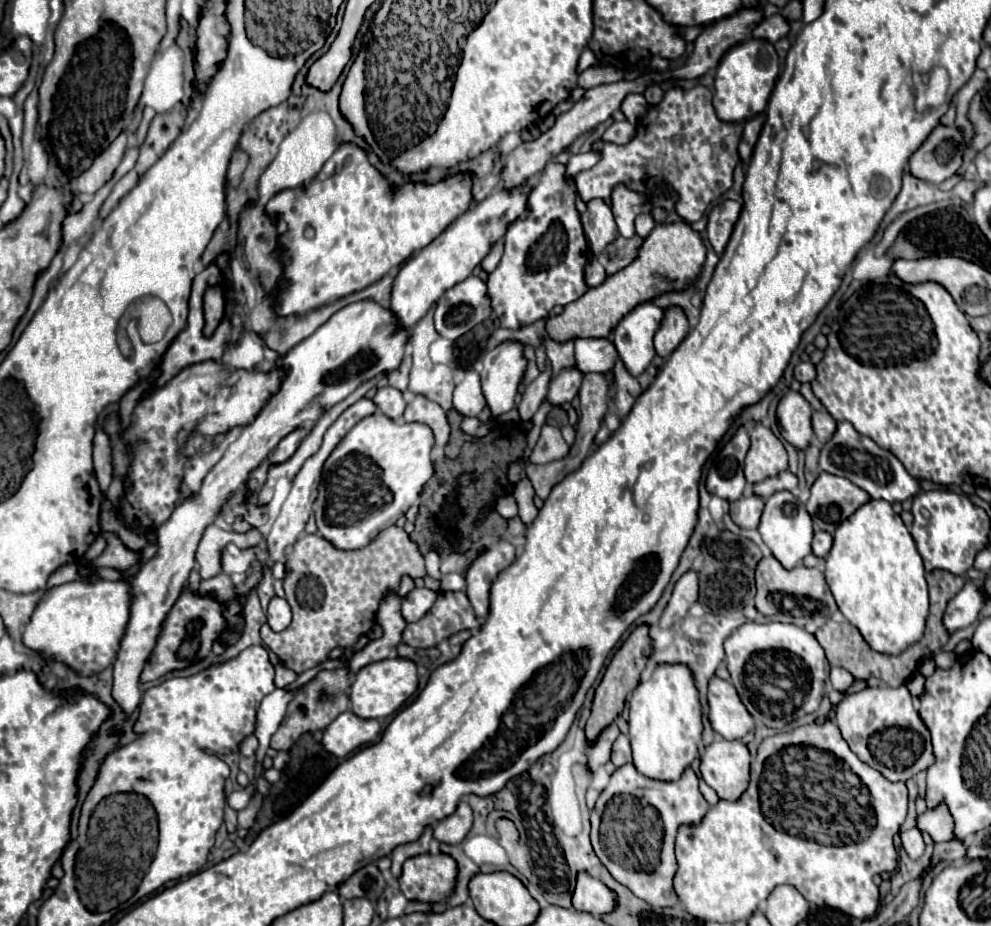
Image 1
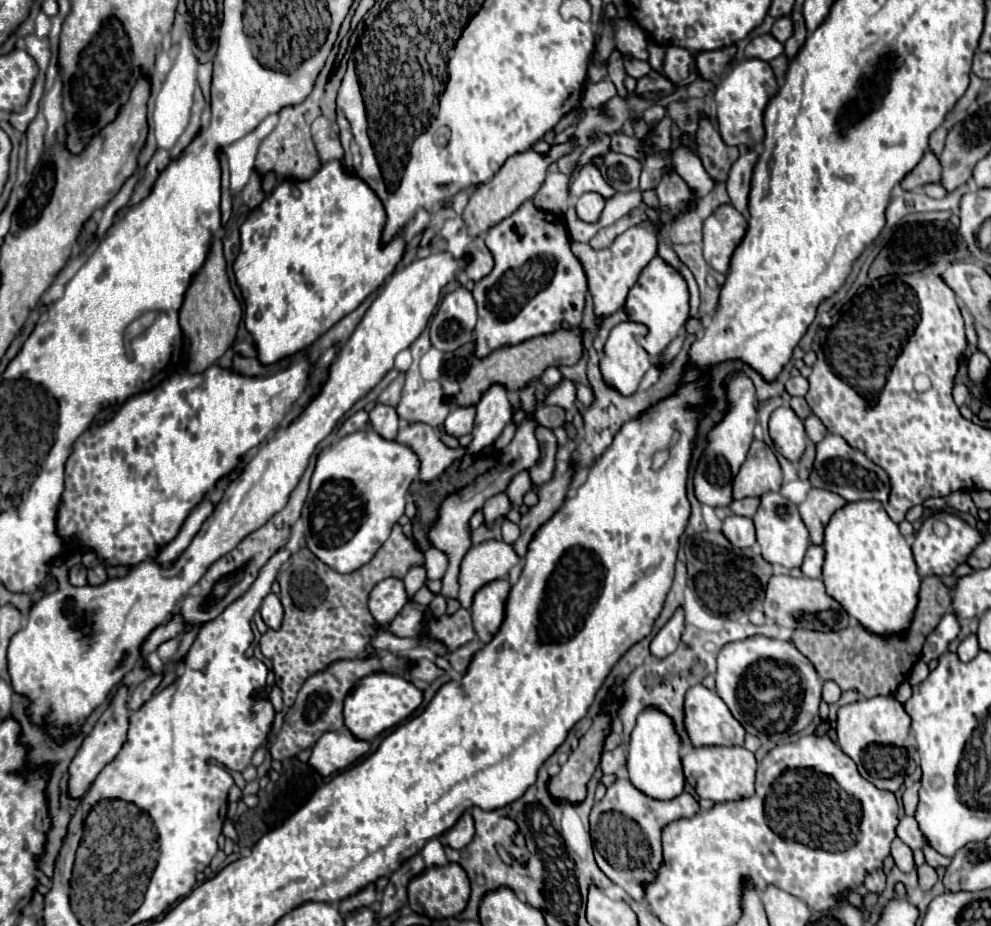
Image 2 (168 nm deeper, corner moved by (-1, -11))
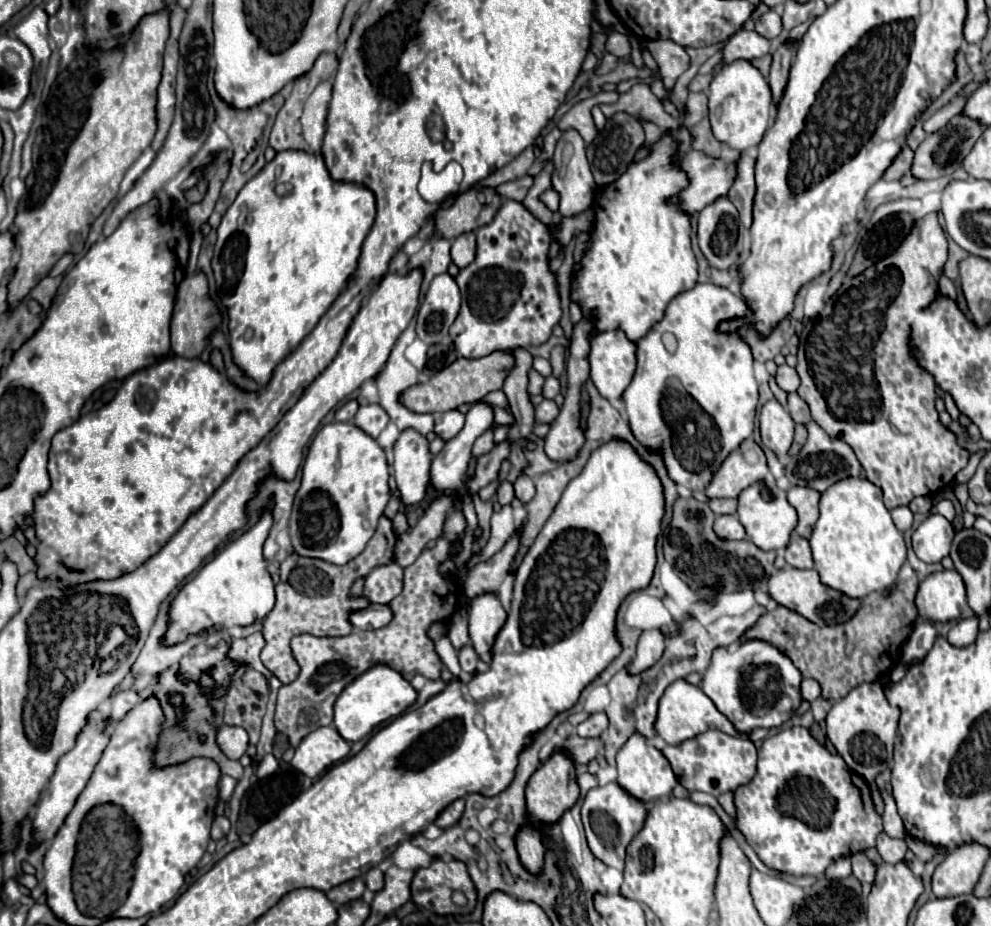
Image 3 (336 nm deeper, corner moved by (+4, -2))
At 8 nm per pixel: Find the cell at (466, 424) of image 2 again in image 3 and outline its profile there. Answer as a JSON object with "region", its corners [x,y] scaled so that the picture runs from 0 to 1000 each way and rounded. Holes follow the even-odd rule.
{"region":[[[453,443],[447,445],[445,451],[439,456],[439,467],[447,475],[455,475],[467,462],[467,458],[469,458],[469,447],[463,443]]]}

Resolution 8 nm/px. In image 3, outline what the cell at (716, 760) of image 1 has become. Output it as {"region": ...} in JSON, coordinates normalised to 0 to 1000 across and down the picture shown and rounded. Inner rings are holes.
{"region":[[[713,788],[697,799],[691,799],[687,803],[675,806],[671,803],[669,814],[679,827],[679,834],[689,851],[695,855],[715,855],[719,860],[726,860],[730,855],[740,855],[746,849],[758,844],[762,838],[762,825],[764,825],[764,810],[756,797],[740,797],[736,793],[730,793],[726,788]]]}

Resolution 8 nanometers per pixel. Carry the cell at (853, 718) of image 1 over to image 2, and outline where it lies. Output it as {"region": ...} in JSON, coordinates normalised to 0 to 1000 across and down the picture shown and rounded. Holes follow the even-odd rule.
{"region":[[[900,751],[896,753],[880,753],[880,755],[868,755],[864,759],[852,761],[846,766],[846,783],[844,783],[844,792],[846,792],[846,805],[848,809],[864,824],[866,835],[876,841],[878,846],[882,846],[886,852],[894,852],[894,854],[906,854],[912,837],[914,837],[914,828],[916,828],[916,794],[918,794],[918,774],[912,768],[910,759],[906,759]]]}

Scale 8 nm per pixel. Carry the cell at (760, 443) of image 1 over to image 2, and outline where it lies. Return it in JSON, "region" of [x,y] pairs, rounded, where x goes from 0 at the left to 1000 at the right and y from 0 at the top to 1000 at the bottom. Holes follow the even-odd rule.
{"region":[[[761,476],[757,481],[755,494],[749,500],[745,513],[741,515],[739,537],[767,537],[775,530],[785,530],[789,522],[787,502],[771,476]]]}

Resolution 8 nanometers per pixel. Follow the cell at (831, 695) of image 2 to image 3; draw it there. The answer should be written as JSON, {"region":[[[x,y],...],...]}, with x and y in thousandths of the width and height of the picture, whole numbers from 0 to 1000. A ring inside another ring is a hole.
{"region":[[[820,732],[810,734],[810,737],[808,737],[808,749],[810,749],[810,754],[812,754],[812,756],[820,758],[822,754],[826,754],[826,752],[828,752],[828,741],[826,741],[826,737],[822,737]]]}

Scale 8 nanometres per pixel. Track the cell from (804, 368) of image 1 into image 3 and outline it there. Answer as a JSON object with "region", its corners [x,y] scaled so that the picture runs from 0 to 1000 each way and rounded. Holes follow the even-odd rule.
{"region":[[[794,393],[784,397],[782,410],[784,410],[786,419],[792,421],[792,423],[804,423],[804,419],[806,419],[806,406],[802,404],[802,397],[798,397]]]}

